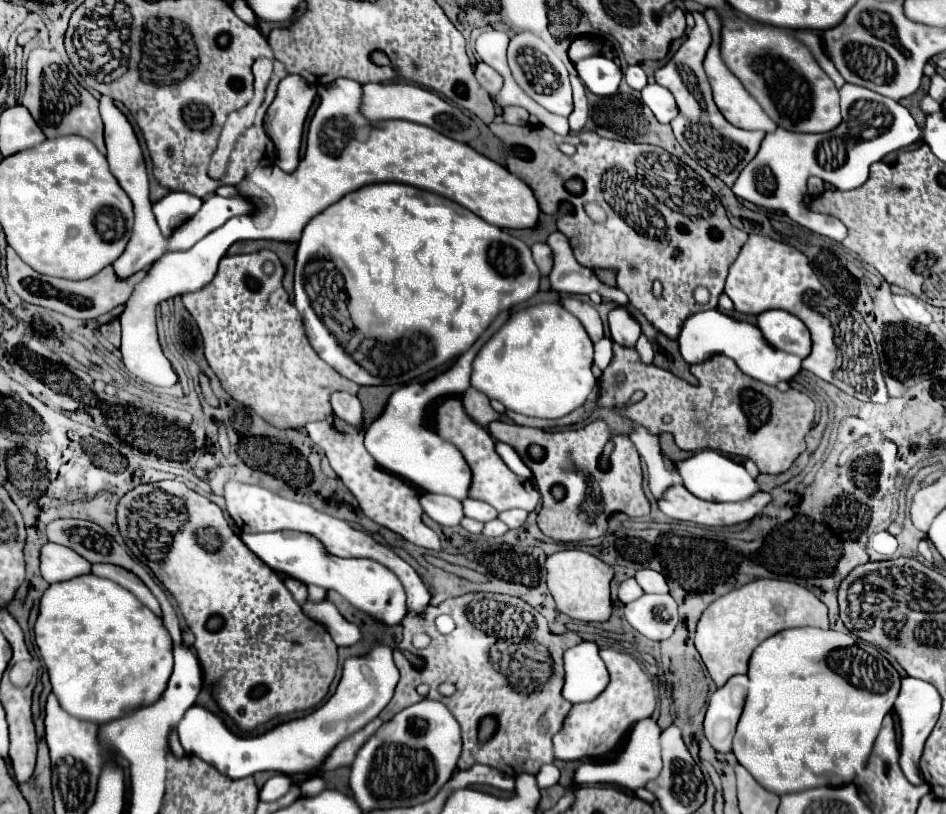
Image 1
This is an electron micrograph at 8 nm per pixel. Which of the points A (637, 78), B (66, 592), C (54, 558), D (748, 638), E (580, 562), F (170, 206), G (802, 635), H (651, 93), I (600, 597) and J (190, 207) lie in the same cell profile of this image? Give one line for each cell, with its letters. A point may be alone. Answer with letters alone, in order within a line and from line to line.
A
B
C
D
E I
F J
G
H

